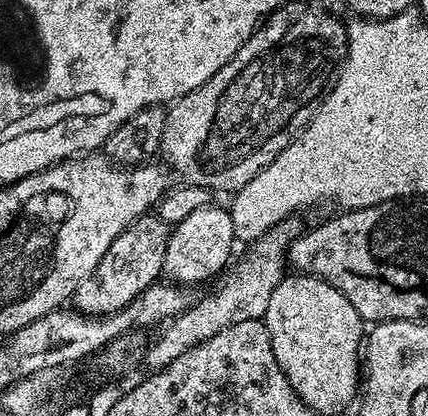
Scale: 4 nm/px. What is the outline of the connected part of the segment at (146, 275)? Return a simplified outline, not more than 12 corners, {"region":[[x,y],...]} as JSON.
{"region":[[136,218],[71,302],[103,316],[162,277],[170,227]]}

